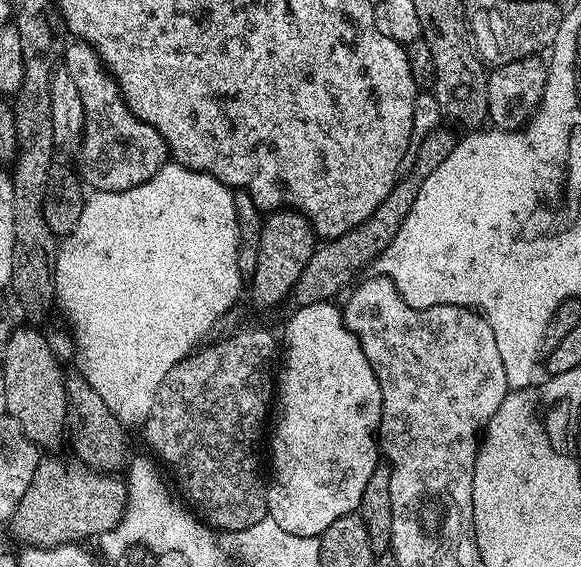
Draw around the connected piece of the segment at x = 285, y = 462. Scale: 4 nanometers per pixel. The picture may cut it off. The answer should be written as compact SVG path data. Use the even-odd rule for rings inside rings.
M320 302L309 306L298 306L295 313L287 320L287 329L281 336L281 364L287 369L277 376L277 399L273 404L273 424L275 429L269 432L269 483L267 486L267 515L281 530L289 530L289 534L298 536L320 537L337 518L350 516L358 509L361 494L365 494L365 486L369 478L373 478L373 470L381 464L381 445L379 442L379 419L381 418L381 386L377 382L377 374L373 374L373 366L369 366L369 358L365 358L365 350L361 350L361 342L343 321L342 311L334 303Z

